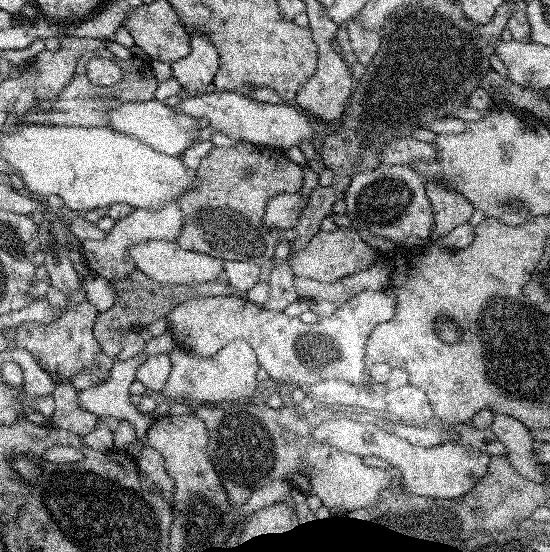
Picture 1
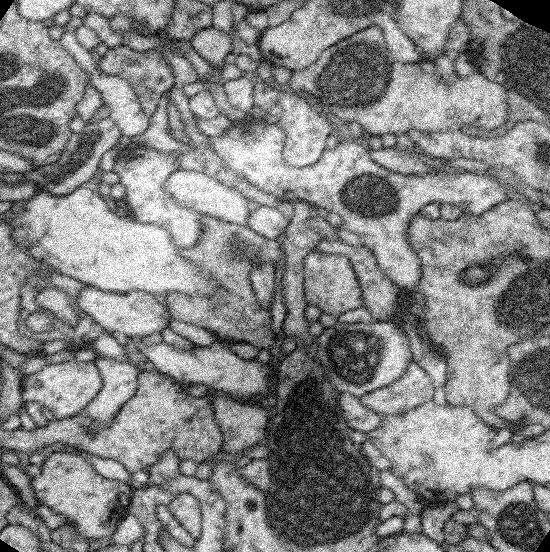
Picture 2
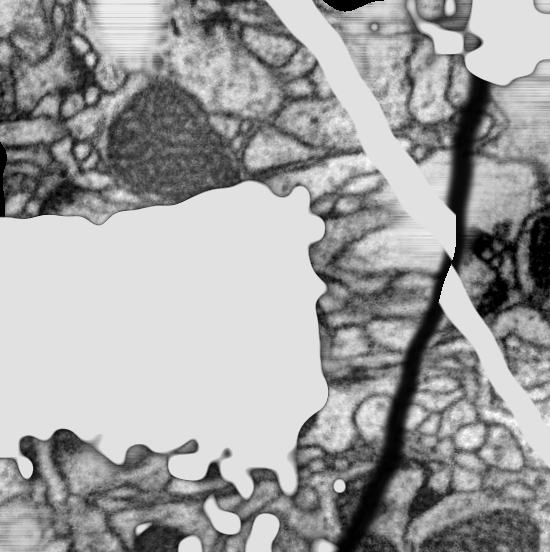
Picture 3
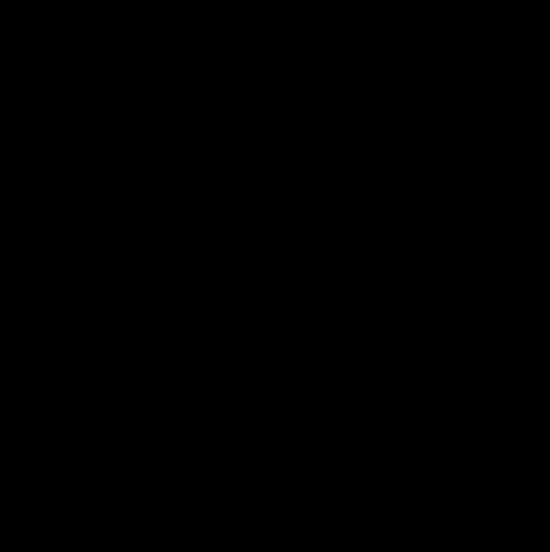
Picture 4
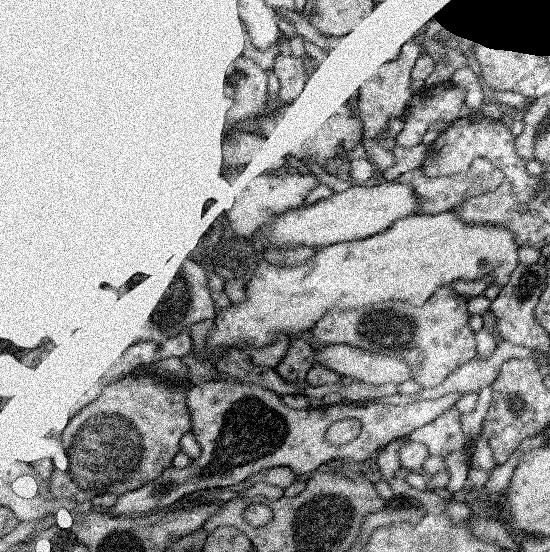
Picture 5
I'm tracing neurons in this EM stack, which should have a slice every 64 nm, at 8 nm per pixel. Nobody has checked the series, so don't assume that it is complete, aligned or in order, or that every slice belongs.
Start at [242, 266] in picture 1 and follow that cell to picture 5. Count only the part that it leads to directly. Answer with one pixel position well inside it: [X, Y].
[318, 376]

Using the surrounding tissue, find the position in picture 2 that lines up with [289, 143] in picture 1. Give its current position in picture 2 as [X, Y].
[237, 357]

